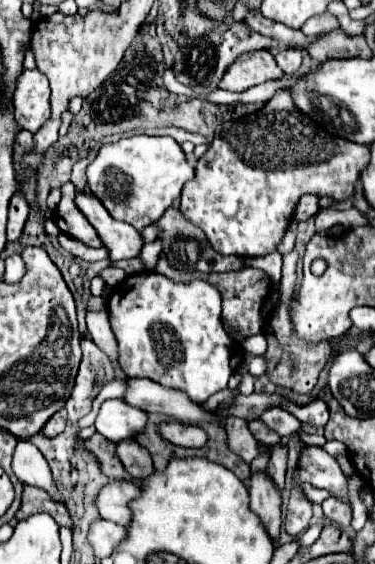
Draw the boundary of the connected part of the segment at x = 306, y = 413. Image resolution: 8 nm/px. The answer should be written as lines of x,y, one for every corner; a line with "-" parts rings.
282,399
278,403
278,407
291,414
294,413
296,419
306,421
306,423
316,425
316,427
328,423
328,405
322,399
314,399
310,405
304,406
299,406
288,399

